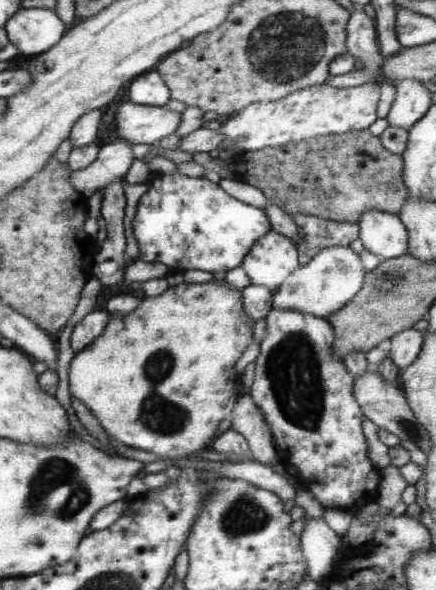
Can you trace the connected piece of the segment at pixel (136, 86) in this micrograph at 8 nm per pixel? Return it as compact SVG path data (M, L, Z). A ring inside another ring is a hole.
M155 69L138 76L127 87L128 101L135 105L165 106L169 101L170 92L163 84Z

